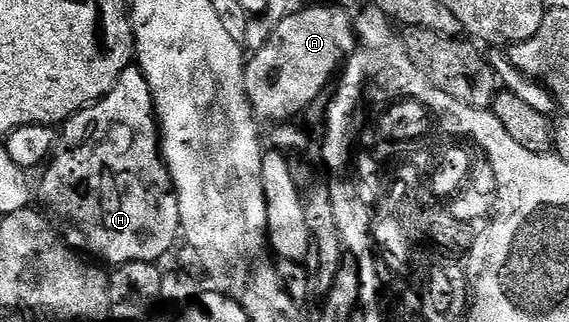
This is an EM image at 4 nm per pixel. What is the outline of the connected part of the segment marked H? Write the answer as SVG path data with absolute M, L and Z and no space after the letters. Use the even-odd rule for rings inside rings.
M127 70L119 74L118 80L111 92L106 93L101 100L83 108L81 112L75 112L69 120L61 125L60 131L62 131L62 136L60 132L56 140L56 147L52 152L52 159L45 165L45 168L47 167L46 177L42 180L42 196L46 199L47 206L54 208L55 214L62 216L63 222L70 224L71 230L78 232L79 238L86 240L87 246L94 248L95 254L103 256L110 263L110 266L144 262L151 258L158 258L154 256L164 255L166 248L170 248L174 244L174 232L176 236L176 233L179 231L180 210L176 206L173 191L168 190L166 161L160 158L158 122L157 119L152 118L150 87L148 86L148 82L142 79L141 71Z

